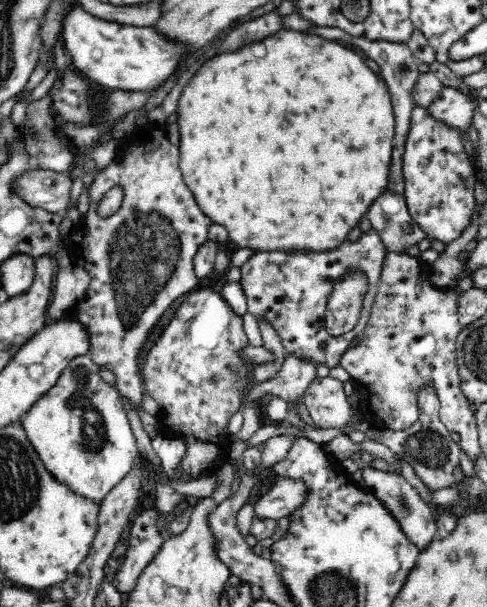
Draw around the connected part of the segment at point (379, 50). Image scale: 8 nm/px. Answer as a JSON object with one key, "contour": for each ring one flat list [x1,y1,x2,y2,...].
{"contour":[[360,37,358,39,358,44,356,44,356,51,366,54,366,56,374,60,380,68,381,76,383,76,383,81,388,87,393,104,396,146,398,146,398,148,403,148,403,142,407,137,408,130,410,130,409,118,412,109,416,106,409,97,409,90,414,86,420,74,420,71,418,71,419,61,414,57,412,50,408,48,405,42,370,40]]}

